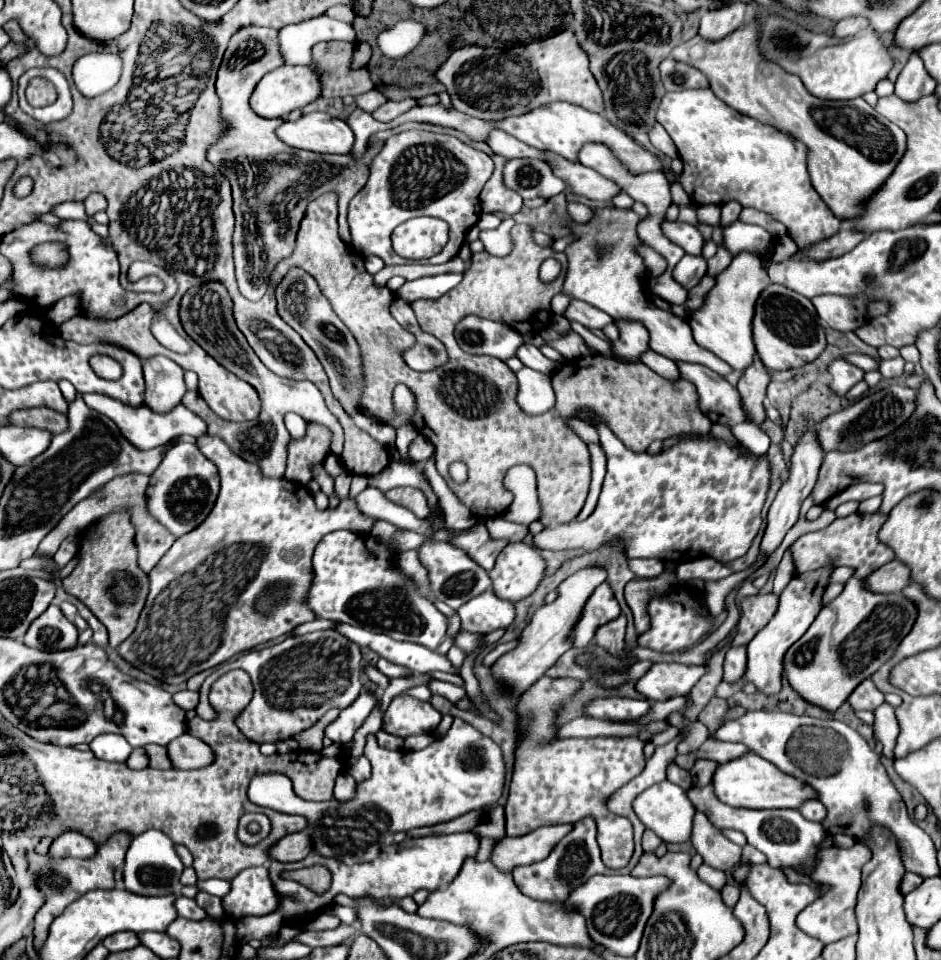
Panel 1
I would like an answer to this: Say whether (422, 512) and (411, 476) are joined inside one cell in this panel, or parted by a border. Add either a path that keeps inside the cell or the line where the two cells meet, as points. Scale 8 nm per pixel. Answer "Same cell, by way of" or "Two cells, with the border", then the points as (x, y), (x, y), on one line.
Two cells, with the border (384, 493), (387, 493), (389, 490), (397, 488), (419, 489), (425, 495), (431, 512)

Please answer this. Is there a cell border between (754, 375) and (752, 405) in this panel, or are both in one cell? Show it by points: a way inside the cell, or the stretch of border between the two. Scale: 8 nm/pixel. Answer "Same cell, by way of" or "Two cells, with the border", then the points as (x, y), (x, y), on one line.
Same cell, by way of (754, 390)

